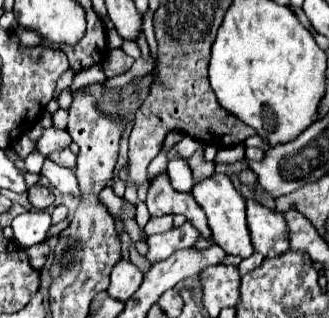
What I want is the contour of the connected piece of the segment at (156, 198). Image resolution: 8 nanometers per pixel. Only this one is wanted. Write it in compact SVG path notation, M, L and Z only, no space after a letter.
M162 172L152 178L148 196L146 196L146 206L152 216L162 216L162 214L184 214L196 228L202 232L204 238L210 238L210 228L206 222L206 214L198 206L192 194L178 192L170 184L168 172Z

